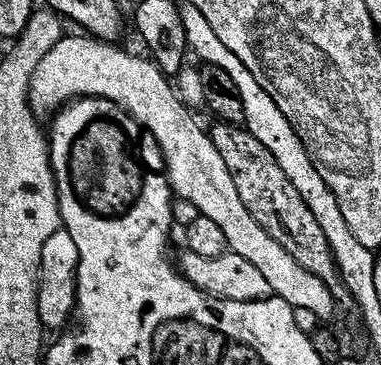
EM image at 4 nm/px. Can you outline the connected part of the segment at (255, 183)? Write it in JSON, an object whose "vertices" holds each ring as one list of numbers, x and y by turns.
{"vertices":[[215,120,212,125,209,128,211,141,213,146,217,146,217,154,221,154,221,159,225,161,225,167,233,178,233,186,237,186,237,194,241,194,241,202,245,202,245,210,249,210,249,214,261,222,261,230,265,230,269,238,275,239,285,249,285,254,293,254,293,258,305,266,309,274,317,274,317,278,325,282,336,305,350,305,351,291,343,285,343,279,339,276,325,230,321,230,317,218,313,218,313,210,305,206,293,182,285,178,285,170,277,166,277,158,273,158,273,154,269,154,269,150,265,150,257,138,253,138,246,126,227,124,223,120]]}

